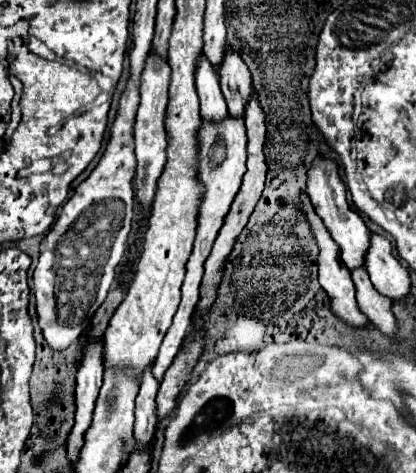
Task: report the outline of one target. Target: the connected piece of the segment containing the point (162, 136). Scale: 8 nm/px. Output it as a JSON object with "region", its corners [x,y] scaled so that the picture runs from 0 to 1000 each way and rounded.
{"region":[[[356,110],[356,127],[346,131],[346,152],[337,161],[337,224],[332,224],[332,245],[327,245],[327,266],[322,266],[322,292],[327,292],[327,389],[332,389],[332,423],[341,427],[346,440],[361,436],[370,406],[375,406],[375,385],[394,359],[399,347],[399,275],[394,275],[394,237],[404,220],[404,169],[409,169],[409,144],[404,127],[385,114]]]}

